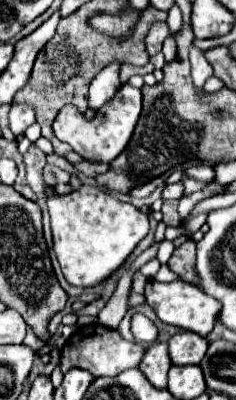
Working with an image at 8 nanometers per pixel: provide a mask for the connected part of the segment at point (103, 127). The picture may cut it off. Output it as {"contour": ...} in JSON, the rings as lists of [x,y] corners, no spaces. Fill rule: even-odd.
{"contour":[[[122,84],[120,90],[96,112],[92,120],[86,120],[74,106],[64,106],[56,120],[54,120],[54,134],[72,146],[74,152],[78,152],[84,160],[92,162],[106,162],[110,164],[128,144],[134,126],[138,122],[138,114],[142,110],[142,94],[138,88],[132,88],[130,84]]]}

